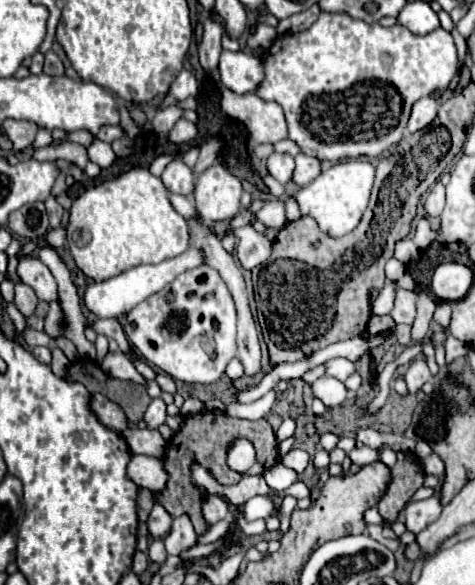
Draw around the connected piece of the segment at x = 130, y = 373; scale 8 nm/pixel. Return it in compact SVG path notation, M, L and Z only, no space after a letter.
M108 353L106 355L106 359L104 359L104 363L102 363L102 369L108 373L108 375L112 375L112 377L116 377L116 379L126 379L126 381L134 381L134 383L140 383L140 385L144 385L144 387L148 387L148 381L134 369L134 365L132 365L132 361L124 355L124 353Z

